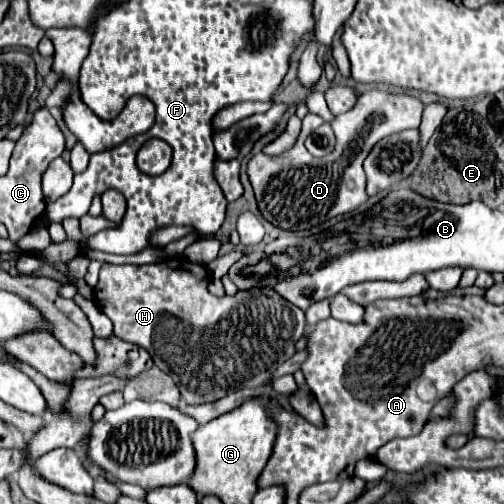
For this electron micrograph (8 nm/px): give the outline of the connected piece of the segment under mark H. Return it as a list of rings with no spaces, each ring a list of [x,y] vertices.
[[[183,257],[167,259],[157,265],[111,265],[104,263],[99,281],[93,289],[93,299],[97,307],[111,319],[113,335],[137,343],[149,351],[153,363],[169,373],[181,391],[181,399],[187,405],[201,405],[215,401],[221,391],[239,391],[245,387],[263,385],[277,365],[287,361],[295,353],[295,343],[303,337],[305,313],[285,301],[273,289],[247,289],[237,291],[237,295],[215,297],[207,287],[210,281],[204,265],[191,263]]]

